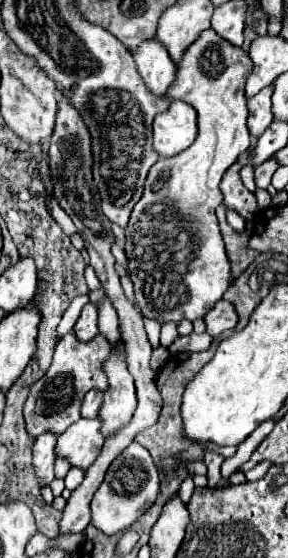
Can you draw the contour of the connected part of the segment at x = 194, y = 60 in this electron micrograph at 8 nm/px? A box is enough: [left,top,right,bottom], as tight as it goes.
[125,30,251,322]

